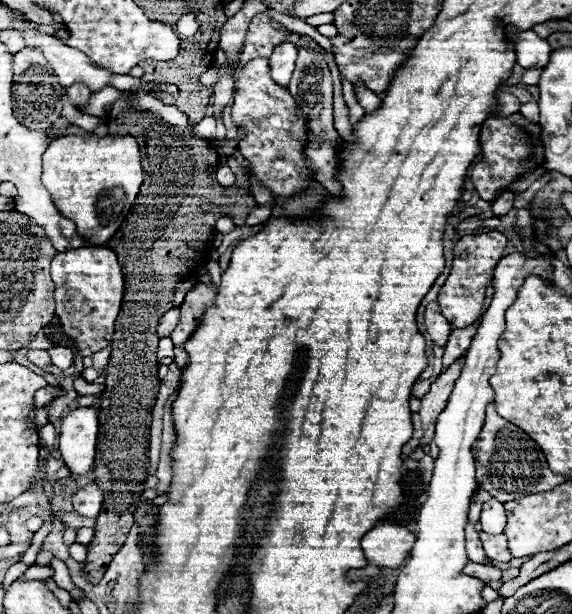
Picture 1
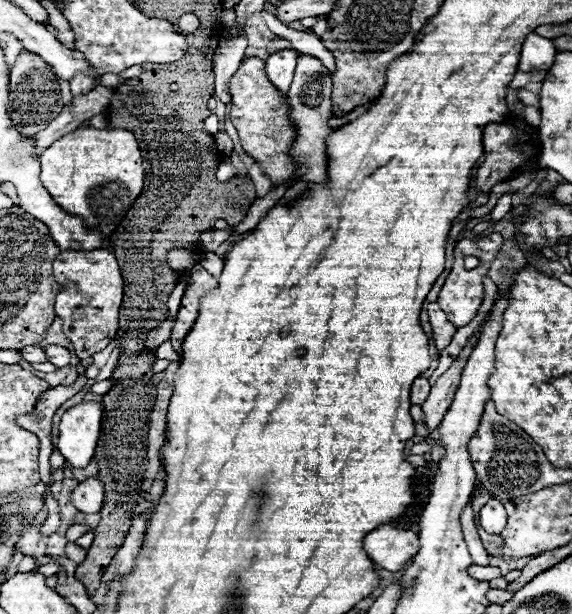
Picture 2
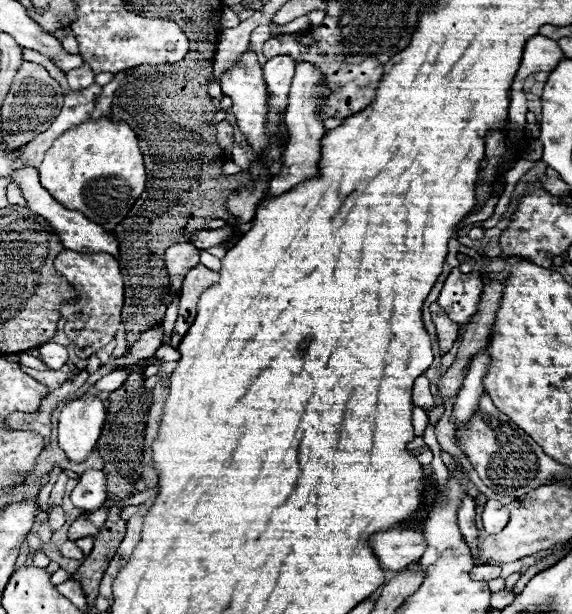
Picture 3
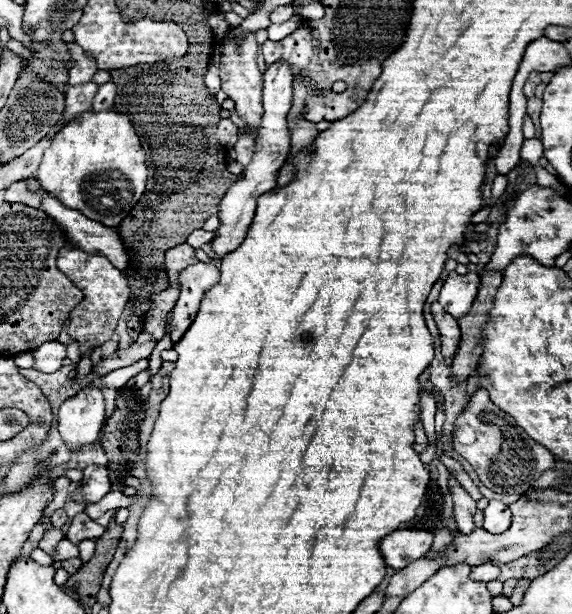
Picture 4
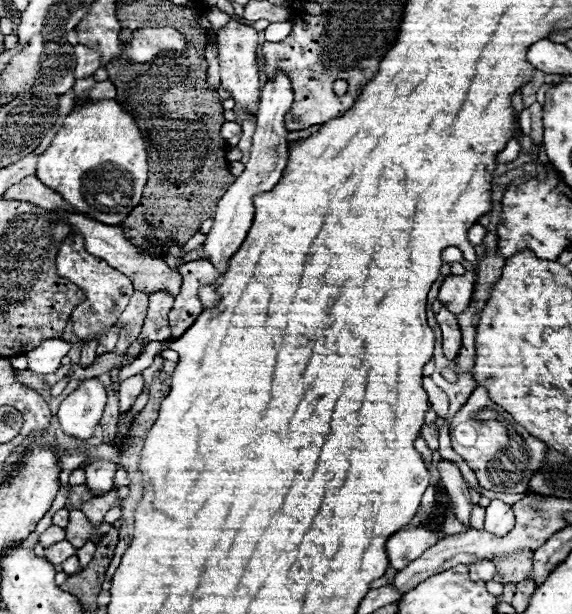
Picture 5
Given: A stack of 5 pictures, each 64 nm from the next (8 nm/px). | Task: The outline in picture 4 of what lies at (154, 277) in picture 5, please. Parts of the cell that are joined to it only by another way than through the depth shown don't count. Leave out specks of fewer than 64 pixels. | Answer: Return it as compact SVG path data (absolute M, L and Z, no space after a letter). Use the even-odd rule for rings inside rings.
M44 196L40 210L50 214L64 228L66 238L72 244L80 246L88 254L106 256L122 272L130 270L128 252L120 240L118 228L96 224L94 220L88 220L82 212L72 212L70 208L64 208L64 204L60 204L52 196Z

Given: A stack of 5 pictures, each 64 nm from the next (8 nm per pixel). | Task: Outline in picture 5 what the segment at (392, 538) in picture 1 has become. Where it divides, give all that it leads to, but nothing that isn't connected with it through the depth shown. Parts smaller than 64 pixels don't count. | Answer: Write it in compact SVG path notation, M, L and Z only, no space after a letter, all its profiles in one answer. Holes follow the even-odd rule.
M408 528L408 530L398 530L394 536L388 538L386 542L386 552L390 566L400 570L416 556L422 556L424 550L428 550L432 544L436 544L438 534L426 528Z

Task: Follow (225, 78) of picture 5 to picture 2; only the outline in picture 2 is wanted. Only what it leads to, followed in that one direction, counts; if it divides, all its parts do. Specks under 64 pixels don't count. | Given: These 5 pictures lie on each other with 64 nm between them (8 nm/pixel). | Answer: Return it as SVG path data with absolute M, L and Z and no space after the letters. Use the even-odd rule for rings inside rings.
M244 58L236 74L228 82L228 92L232 96L230 118L240 134L240 142L248 156L252 156L264 170L264 174L274 182L282 184L292 178L294 160L288 156L288 150L296 138L296 128L288 120L288 100L278 92L264 72L264 60Z

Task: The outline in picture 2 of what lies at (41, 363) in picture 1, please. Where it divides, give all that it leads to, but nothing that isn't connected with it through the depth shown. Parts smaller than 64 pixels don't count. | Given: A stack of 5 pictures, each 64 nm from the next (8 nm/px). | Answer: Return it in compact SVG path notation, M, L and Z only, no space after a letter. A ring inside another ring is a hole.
M36 345L27 346L20 351L22 357L29 363L47 362L44 350Z

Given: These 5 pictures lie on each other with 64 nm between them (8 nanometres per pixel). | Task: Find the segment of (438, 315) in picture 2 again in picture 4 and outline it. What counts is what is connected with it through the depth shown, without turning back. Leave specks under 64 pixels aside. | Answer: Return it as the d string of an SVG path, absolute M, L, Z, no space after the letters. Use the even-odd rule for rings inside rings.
M438 302L432 304L432 316L434 316L438 330L440 330L440 336L442 336L442 356L452 358L456 354L458 344L460 344L458 320L452 318Z

